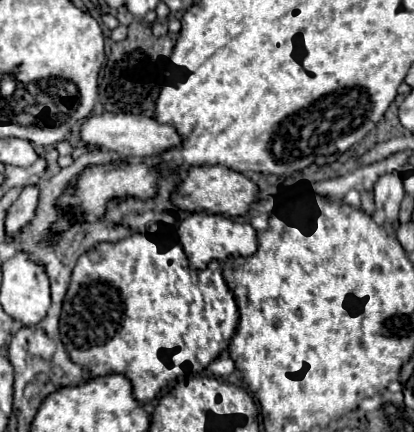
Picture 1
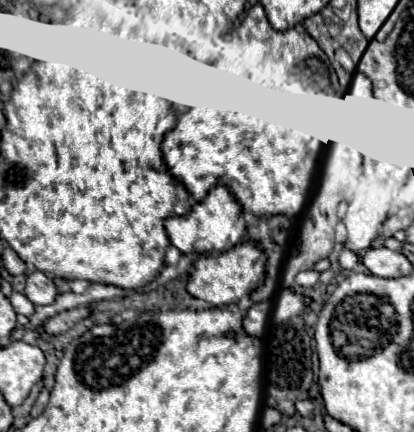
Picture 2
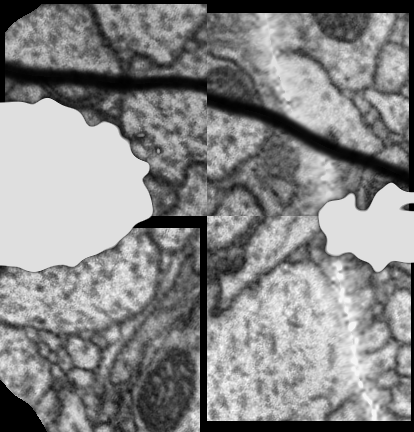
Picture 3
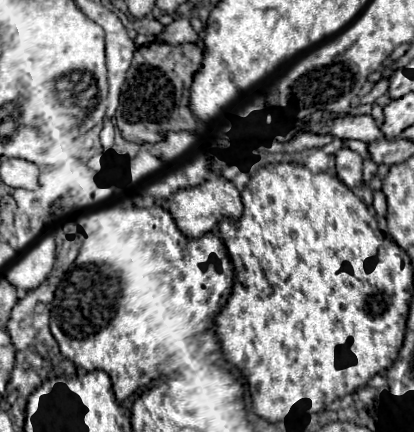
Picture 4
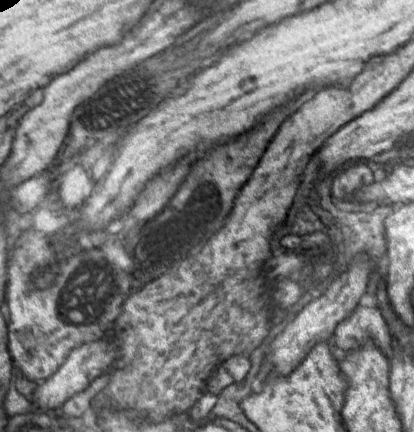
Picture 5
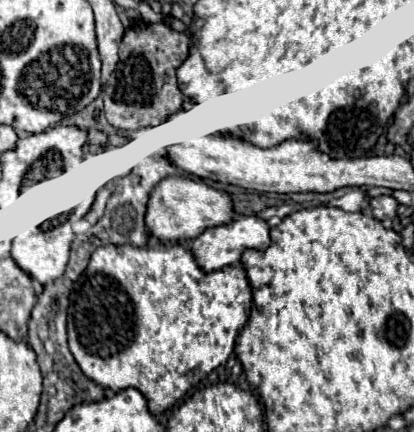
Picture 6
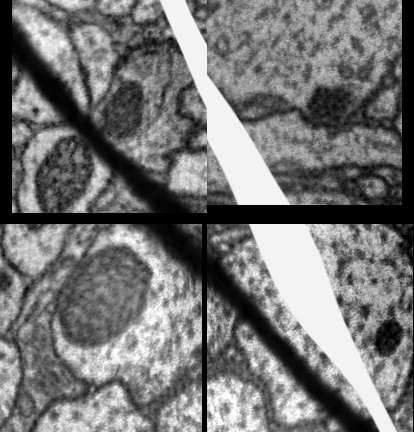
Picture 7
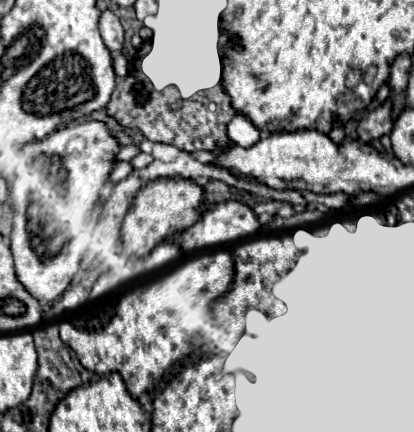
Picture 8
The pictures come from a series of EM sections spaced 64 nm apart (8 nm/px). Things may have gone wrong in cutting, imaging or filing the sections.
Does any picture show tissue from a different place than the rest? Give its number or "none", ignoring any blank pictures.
5

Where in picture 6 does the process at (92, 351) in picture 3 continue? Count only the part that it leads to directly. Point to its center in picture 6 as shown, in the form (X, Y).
(384, 206)

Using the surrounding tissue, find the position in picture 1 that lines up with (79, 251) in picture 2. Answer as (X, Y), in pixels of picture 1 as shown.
(345, 244)

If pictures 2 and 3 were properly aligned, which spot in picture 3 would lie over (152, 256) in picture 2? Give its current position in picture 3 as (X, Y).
(147, 269)

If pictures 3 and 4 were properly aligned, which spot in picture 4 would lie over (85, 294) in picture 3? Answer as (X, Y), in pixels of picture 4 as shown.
(319, 214)

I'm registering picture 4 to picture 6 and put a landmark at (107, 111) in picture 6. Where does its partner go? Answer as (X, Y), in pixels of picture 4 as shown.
(117, 128)

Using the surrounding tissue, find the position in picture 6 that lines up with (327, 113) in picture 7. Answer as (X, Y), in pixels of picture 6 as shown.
(345, 138)

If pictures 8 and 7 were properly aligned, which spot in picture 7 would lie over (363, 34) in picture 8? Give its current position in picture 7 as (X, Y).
(362, 35)

